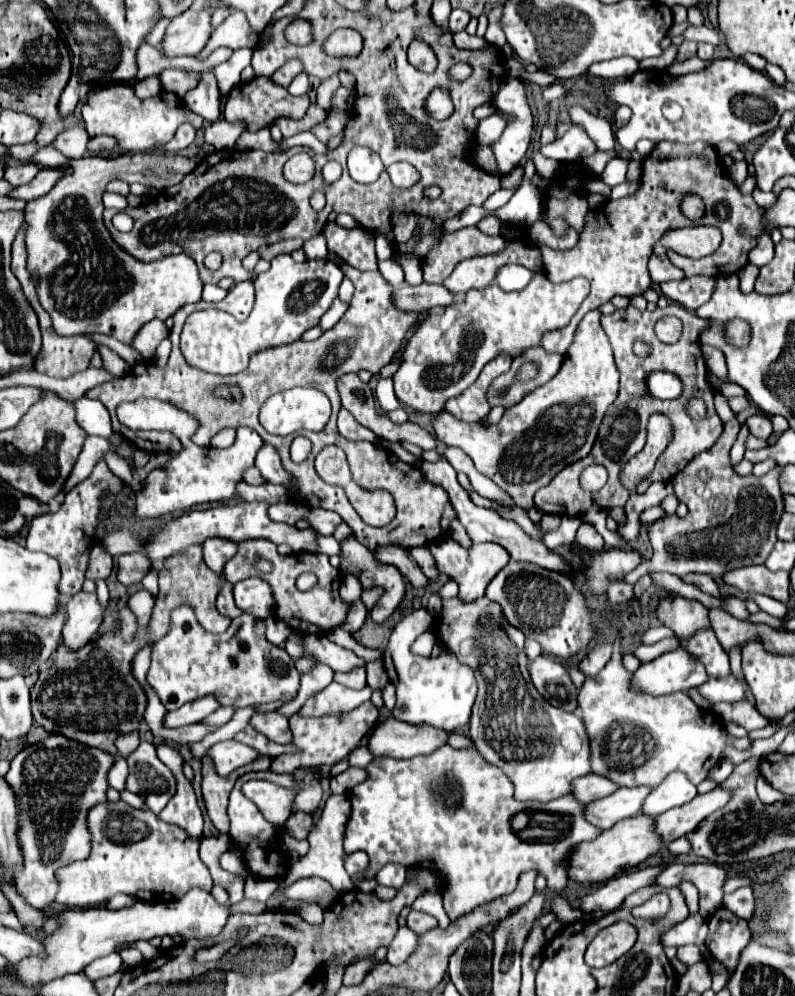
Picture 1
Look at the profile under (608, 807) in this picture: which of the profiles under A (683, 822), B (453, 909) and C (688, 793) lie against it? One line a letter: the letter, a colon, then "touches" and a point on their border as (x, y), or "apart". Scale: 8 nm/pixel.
A: apart
B: touches (588, 820)
C: touches (644, 800)

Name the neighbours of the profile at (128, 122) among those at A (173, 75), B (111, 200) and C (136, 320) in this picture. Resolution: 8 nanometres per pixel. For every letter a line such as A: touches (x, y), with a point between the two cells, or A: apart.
A: touches (173, 94)
B: apart
C: touches (140, 151)

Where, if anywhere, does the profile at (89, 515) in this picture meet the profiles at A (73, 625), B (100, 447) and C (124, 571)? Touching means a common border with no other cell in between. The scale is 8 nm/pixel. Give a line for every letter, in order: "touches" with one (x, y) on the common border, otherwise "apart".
A: touches (72, 595)
B: touches (86, 477)
C: apart

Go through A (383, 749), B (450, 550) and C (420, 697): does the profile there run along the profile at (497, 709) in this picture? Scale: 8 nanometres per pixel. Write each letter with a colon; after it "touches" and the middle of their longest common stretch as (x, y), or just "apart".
A: apart
B: touches (469, 602)
C: touches (474, 676)

